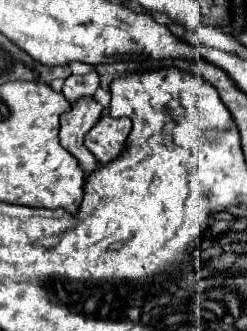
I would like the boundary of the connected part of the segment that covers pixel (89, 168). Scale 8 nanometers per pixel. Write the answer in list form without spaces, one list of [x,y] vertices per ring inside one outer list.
[[[79,100],[61,116],[61,146],[71,152],[83,172],[91,174],[99,168],[97,158],[83,146],[83,138],[97,124],[103,106],[97,100]]]

